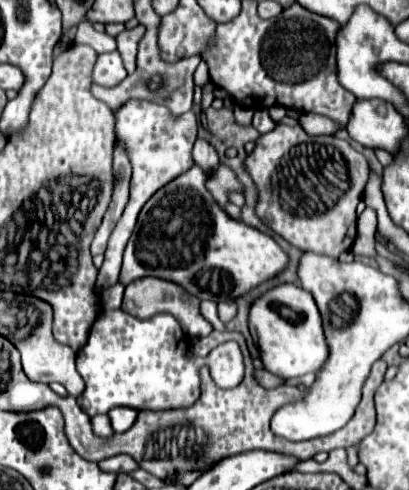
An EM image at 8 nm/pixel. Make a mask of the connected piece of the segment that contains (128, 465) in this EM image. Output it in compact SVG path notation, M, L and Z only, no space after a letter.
M112 456L112 458L106 458L102 462L98 462L100 470L104 472L114 472L114 474L120 474L120 472L134 472L138 468L138 464L130 458L130 456Z

